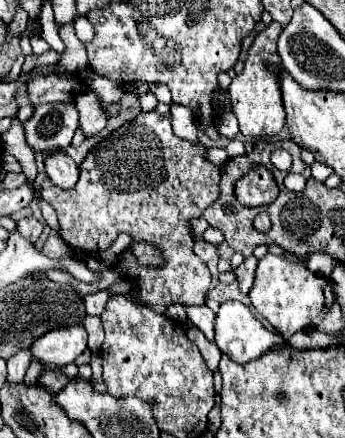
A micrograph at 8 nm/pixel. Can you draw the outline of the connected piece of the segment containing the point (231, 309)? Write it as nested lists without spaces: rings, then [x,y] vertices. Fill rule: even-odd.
[[[230,300],[230,302],[220,304],[220,310],[216,314],[216,346],[222,350],[222,354],[226,354],[236,364],[246,364],[250,360],[260,358],[262,354],[266,354],[268,350],[272,350],[276,346],[284,346],[284,338],[280,334],[266,330],[254,318],[254,314],[248,310],[248,306],[244,306],[238,300]]]

